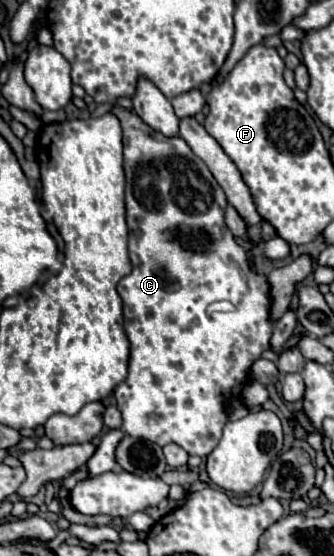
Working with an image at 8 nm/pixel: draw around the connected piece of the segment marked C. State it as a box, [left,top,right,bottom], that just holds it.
[112,108,272,456]

